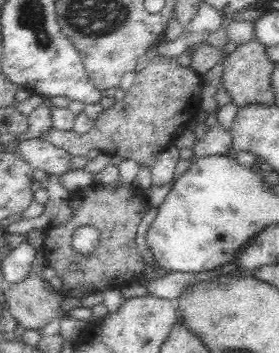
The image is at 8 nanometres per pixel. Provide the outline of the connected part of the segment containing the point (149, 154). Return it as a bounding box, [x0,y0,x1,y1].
[40,55,204,170]

